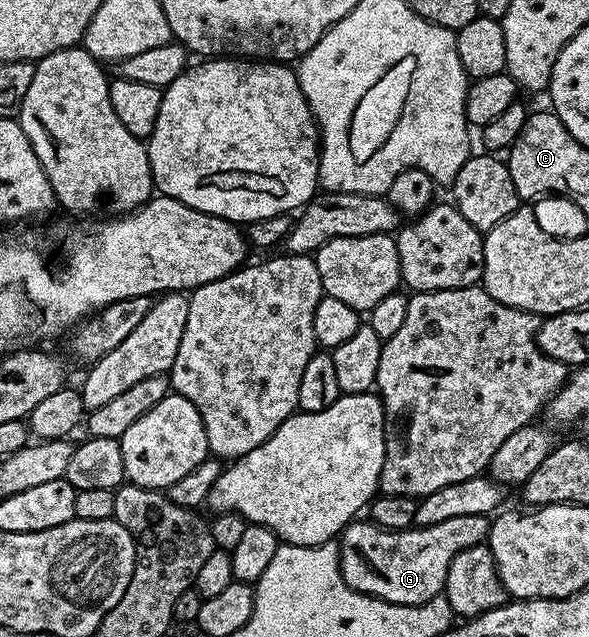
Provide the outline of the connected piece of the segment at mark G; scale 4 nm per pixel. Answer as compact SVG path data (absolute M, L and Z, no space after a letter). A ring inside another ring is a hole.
M460 515L457 519L445 519L445 523L421 525L405 531L389 531L371 524L370 520L356 519L338 538L339 569L343 572L345 583L349 583L353 591L380 597L398 605L420 605L443 593L443 584L449 575L449 563L453 563L453 555L465 551L465 547L484 544L490 532L491 521L481 515Z

